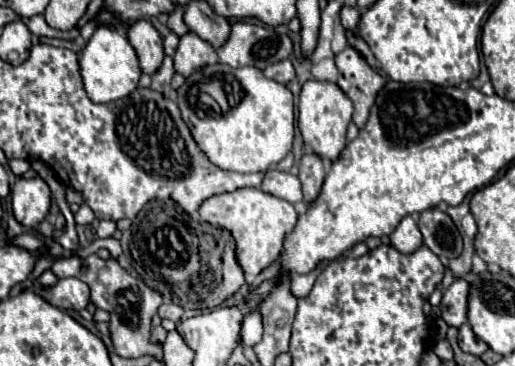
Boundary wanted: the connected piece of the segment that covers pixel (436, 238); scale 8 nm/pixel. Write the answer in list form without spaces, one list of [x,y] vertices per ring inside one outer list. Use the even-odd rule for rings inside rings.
[[[438,208],[422,212],[418,218],[418,226],[424,236],[424,244],[436,256],[452,260],[462,254],[462,236],[446,212]]]

